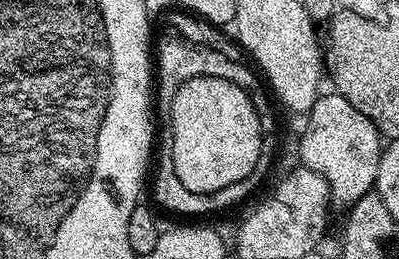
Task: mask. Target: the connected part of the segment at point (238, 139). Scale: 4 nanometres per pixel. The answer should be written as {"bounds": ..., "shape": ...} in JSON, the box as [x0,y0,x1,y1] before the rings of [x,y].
{"bounds":[169,75,264,193],"shape":[[[197,75],[185,79],[179,84],[175,94],[170,96],[171,103],[171,151],[169,158],[173,161],[173,169],[177,180],[193,193],[213,193],[227,185],[239,182],[257,165],[261,151],[264,127],[257,117],[257,109],[253,109],[253,101],[233,81],[225,81],[221,77]]]}

